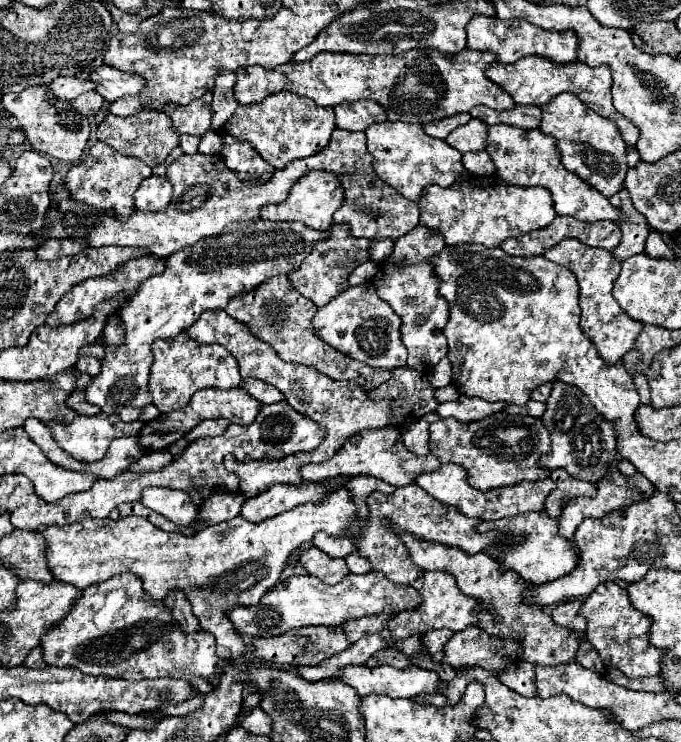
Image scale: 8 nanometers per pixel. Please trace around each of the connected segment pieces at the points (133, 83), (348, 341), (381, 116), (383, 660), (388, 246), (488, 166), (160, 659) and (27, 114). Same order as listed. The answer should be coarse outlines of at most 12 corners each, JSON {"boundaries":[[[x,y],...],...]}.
{"boundaries":[[[98,66],[90,80],[108,102],[144,88],[144,78]],[[372,282],[312,318],[316,336],[368,366],[406,366],[400,318]],[[374,100],[334,106],[336,126],[366,130],[386,120],[384,108]],[[384,648],[366,662],[366,666],[384,666],[384,664],[406,668],[402,652]],[[372,240],[370,258],[382,262],[392,254],[392,240]],[[486,152],[462,156],[462,164],[476,176],[494,176],[492,158]],[[140,578],[82,590],[40,638],[48,666],[124,680],[214,678]],[[44,86],[4,94],[36,152],[72,164],[90,136],[88,118]]]}

